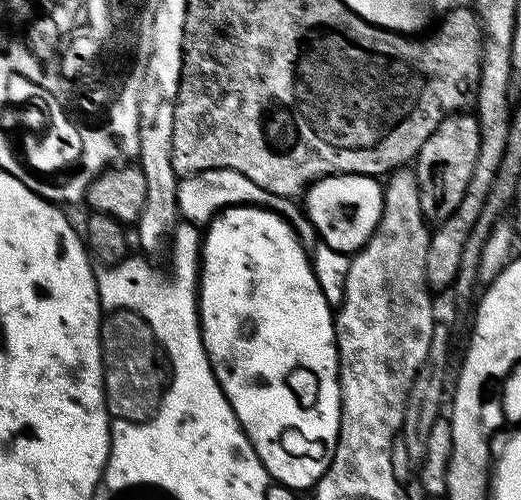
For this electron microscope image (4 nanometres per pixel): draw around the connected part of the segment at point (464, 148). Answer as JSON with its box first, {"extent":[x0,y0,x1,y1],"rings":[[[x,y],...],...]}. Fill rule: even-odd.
{"extent":[415,112,480,223],"rings":[[[469,112],[448,114],[439,124],[439,128],[435,128],[431,136],[427,136],[415,159],[417,191],[421,197],[421,211],[425,214],[426,222],[443,223],[459,208],[479,159],[480,138],[480,124]]]}

